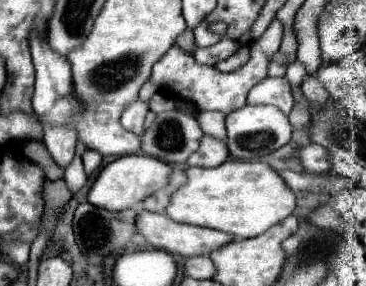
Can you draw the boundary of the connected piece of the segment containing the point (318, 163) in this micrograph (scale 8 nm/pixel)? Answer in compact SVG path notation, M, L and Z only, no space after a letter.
M308 145L300 151L300 163L306 171L312 171L312 173L328 173L330 171L330 153L326 147L322 145Z

